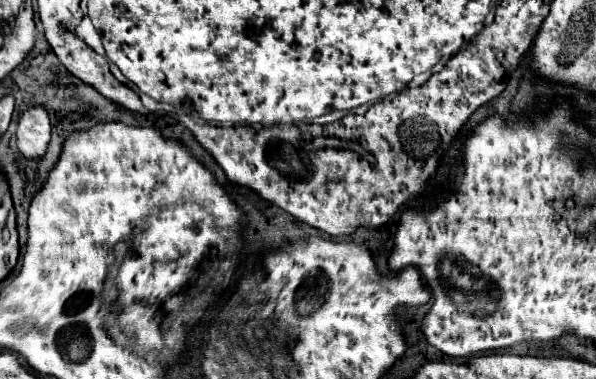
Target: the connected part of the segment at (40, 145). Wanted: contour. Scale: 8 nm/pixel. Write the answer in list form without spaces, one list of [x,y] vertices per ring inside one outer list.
[[[42,106],[22,114],[16,130],[16,146],[26,160],[44,158],[50,144],[50,118]]]

